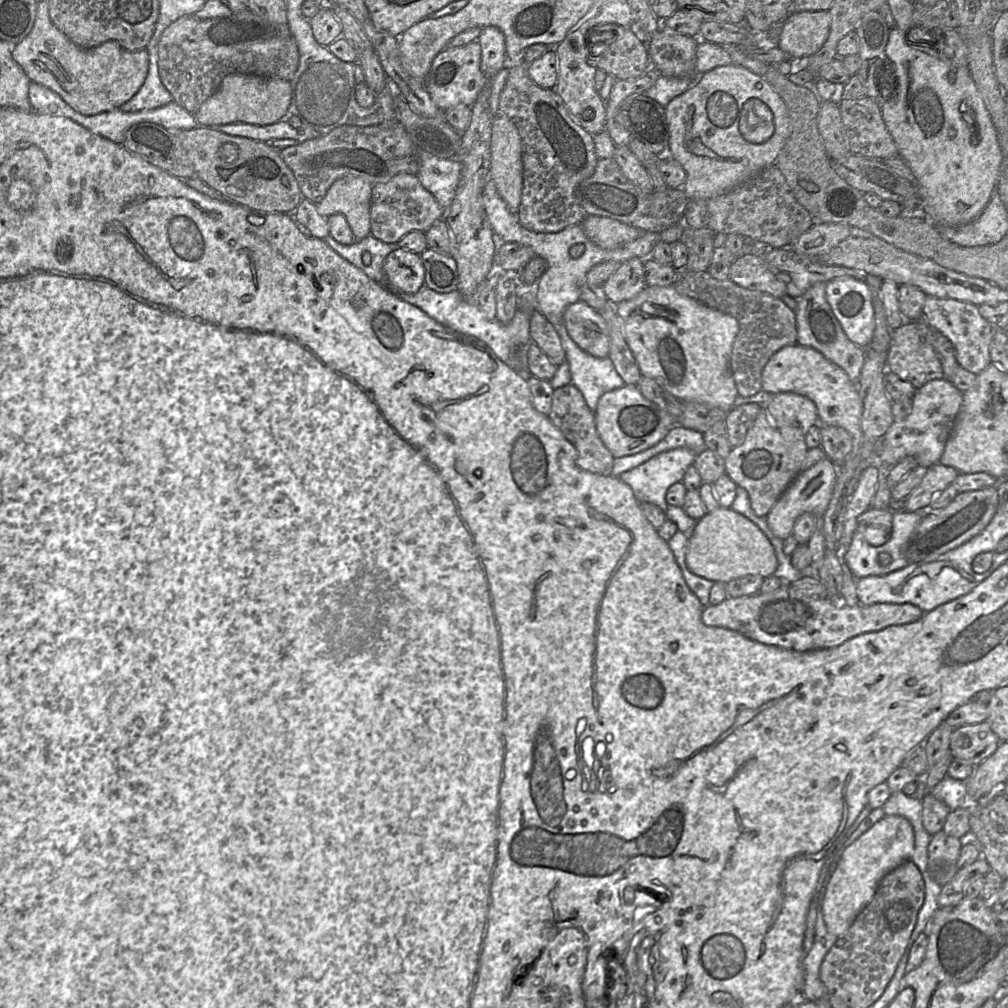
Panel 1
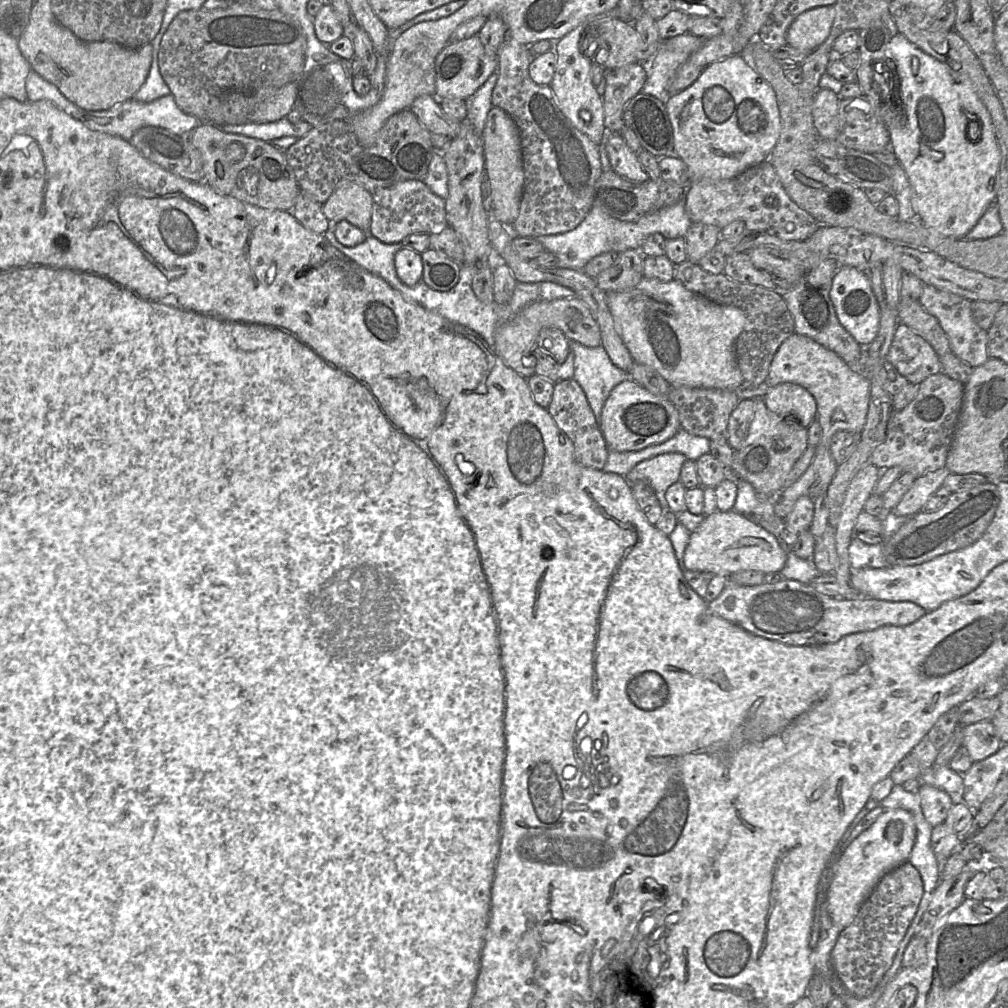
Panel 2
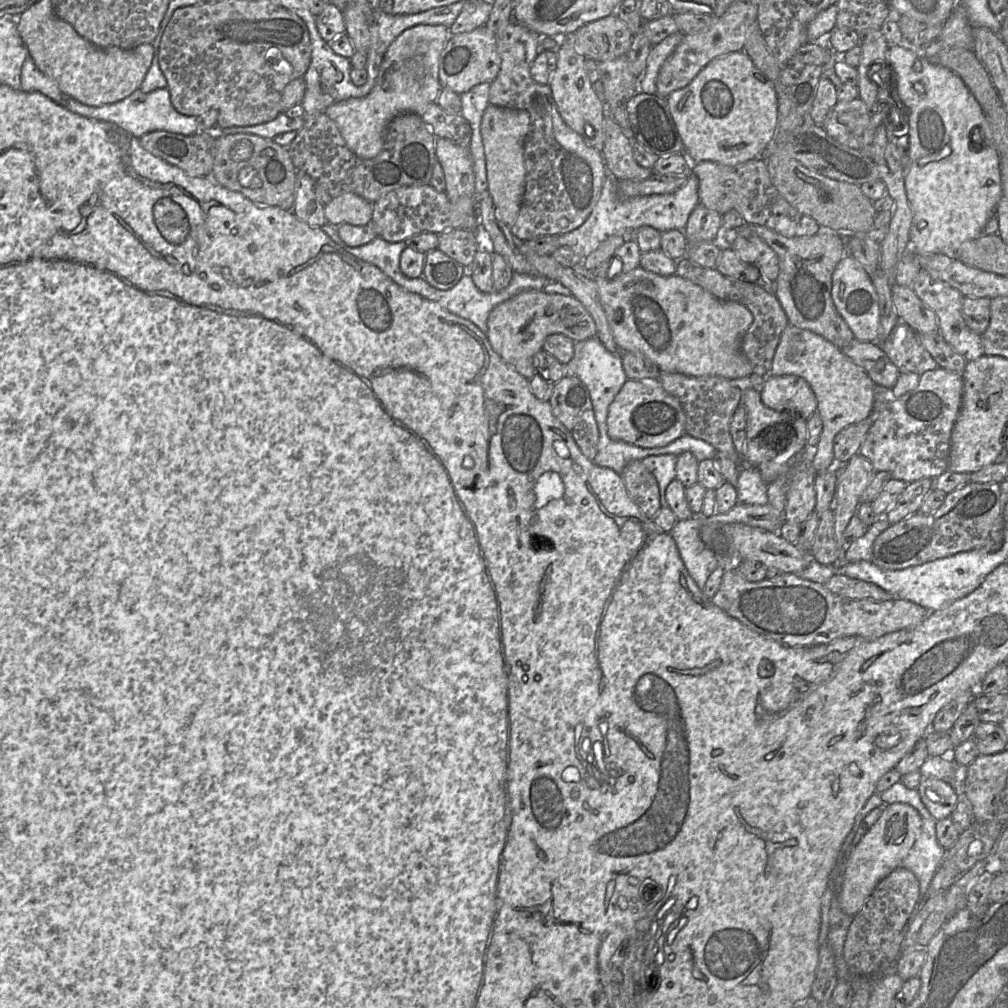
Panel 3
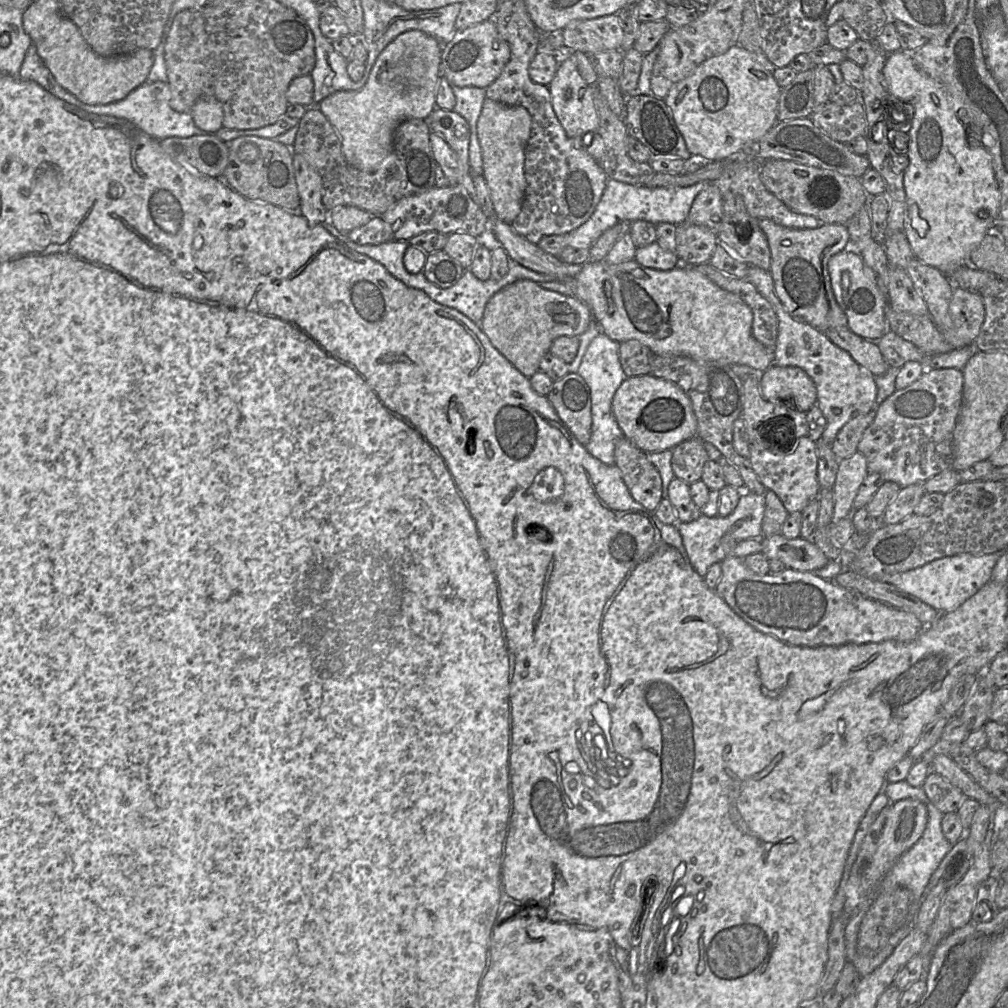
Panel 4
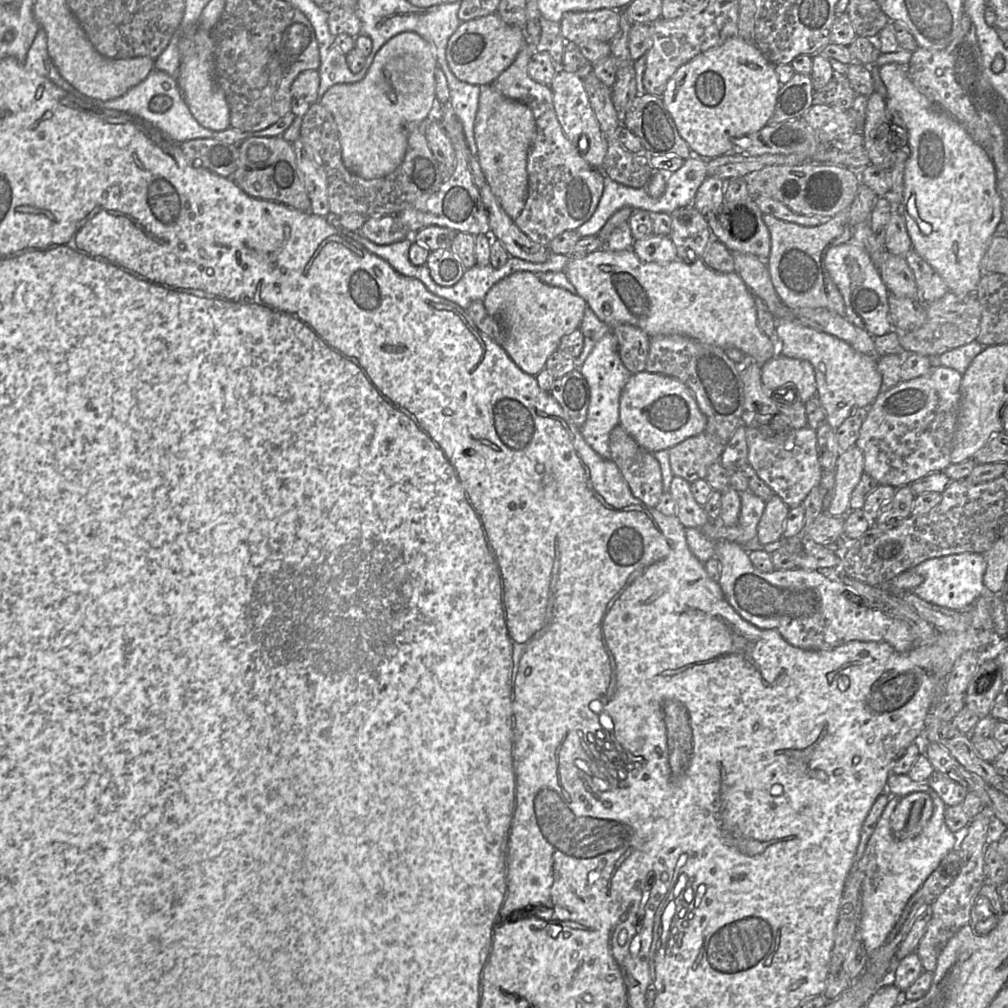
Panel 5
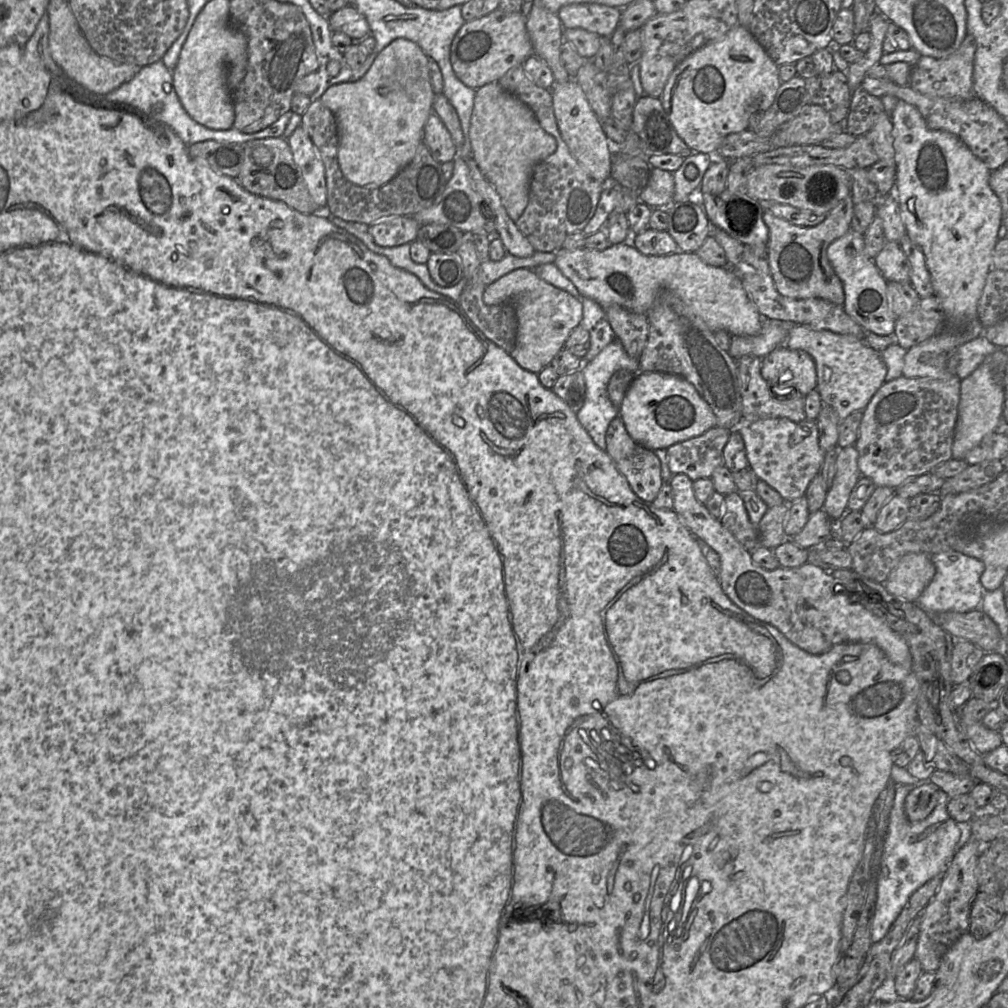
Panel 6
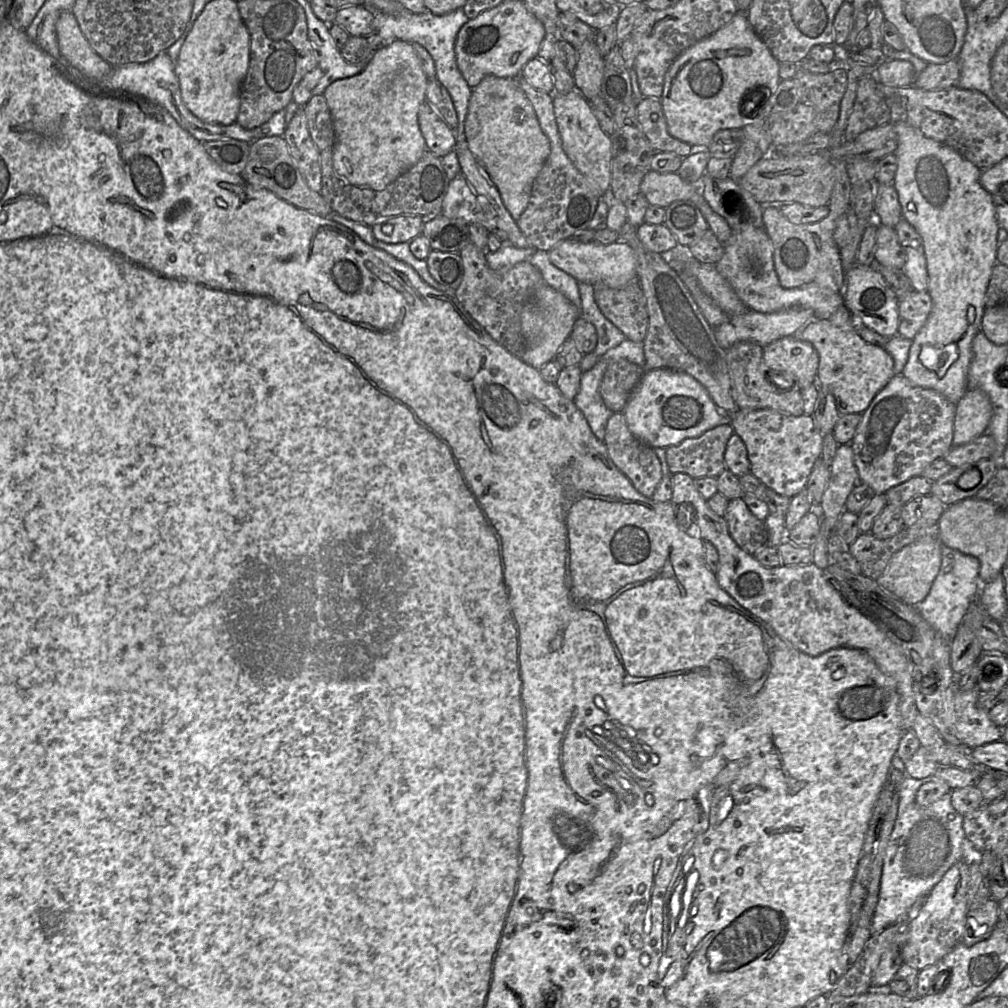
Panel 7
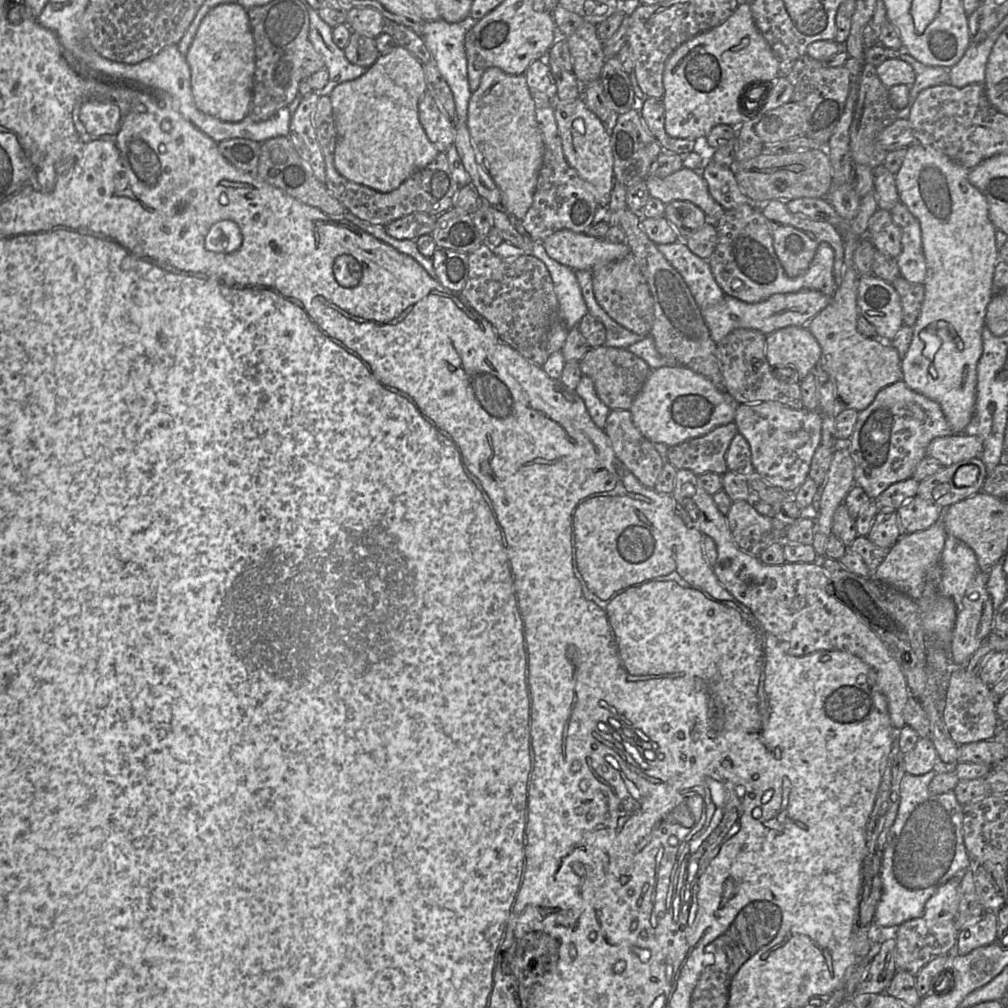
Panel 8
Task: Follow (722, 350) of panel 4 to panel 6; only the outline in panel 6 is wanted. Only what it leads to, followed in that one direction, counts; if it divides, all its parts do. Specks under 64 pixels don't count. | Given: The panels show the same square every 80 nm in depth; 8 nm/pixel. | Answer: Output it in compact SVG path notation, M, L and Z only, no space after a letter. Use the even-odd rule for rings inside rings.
M627 243L612 244L605 250L590 250L584 247L576 250L560 248L555 253L555 266L575 285L580 296L594 300L603 309L618 305L631 312L647 315L659 293L669 290L677 294L712 332L726 331L731 336L753 336L761 331L761 315L748 298L739 277L730 267L706 264L696 253L647 256Z

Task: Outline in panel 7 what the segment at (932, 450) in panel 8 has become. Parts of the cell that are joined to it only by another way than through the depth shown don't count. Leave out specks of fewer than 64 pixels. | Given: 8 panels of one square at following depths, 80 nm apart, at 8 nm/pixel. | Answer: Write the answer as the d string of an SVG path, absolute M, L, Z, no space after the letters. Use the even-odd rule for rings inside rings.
M984 433L969 443L954 446L945 455L944 459L953 467L977 462L981 459L990 459L996 449L996 442L989 433Z

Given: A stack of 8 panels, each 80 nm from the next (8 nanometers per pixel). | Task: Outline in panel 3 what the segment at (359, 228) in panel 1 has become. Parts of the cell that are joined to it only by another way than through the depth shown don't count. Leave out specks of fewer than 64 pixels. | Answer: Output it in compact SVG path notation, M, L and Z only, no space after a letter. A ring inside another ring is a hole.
M351 192L343 193L324 206L328 224L365 226L373 216L373 203Z

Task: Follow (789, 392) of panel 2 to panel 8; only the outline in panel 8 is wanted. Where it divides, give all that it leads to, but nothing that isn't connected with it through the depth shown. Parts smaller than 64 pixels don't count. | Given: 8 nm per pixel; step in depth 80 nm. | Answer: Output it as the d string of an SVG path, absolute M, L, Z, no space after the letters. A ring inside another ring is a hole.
M788 326L766 336L765 356L772 367L795 367L801 380L819 363L821 347L806 326Z

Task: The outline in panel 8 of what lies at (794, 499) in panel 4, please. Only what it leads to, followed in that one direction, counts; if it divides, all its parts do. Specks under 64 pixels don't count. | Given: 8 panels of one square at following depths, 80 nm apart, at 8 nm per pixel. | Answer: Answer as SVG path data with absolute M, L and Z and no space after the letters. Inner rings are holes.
M774 401L739 404L734 423L749 444L756 476L765 483L795 493L808 477L812 457L821 444L822 414L819 410L792 409Z

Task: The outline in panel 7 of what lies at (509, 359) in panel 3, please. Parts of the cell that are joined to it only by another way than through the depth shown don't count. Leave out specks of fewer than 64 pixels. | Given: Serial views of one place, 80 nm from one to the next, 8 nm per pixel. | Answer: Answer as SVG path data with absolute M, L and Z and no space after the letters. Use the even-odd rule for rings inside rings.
M547 283L536 289L532 299L521 312L521 330L525 340L525 349L520 359L538 370L541 369L554 359L561 345L570 336L579 317L579 309Z

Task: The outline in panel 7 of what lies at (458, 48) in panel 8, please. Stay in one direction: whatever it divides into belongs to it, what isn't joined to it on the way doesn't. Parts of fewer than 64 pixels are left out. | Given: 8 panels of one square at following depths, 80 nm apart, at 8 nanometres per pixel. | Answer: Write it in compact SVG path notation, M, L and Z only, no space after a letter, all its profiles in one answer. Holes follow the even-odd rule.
M457 8L444 15L434 15L430 11L425 13L403 11L399 15L389 15L381 10L372 11L374 13L375 33L380 35L387 45L395 40L403 40L409 43L417 42L430 53L436 67L436 78L448 90L458 116L456 142L464 142L465 120L468 113L468 104L472 94L472 88L467 84L458 69L454 49L459 30L469 20L463 8Z

